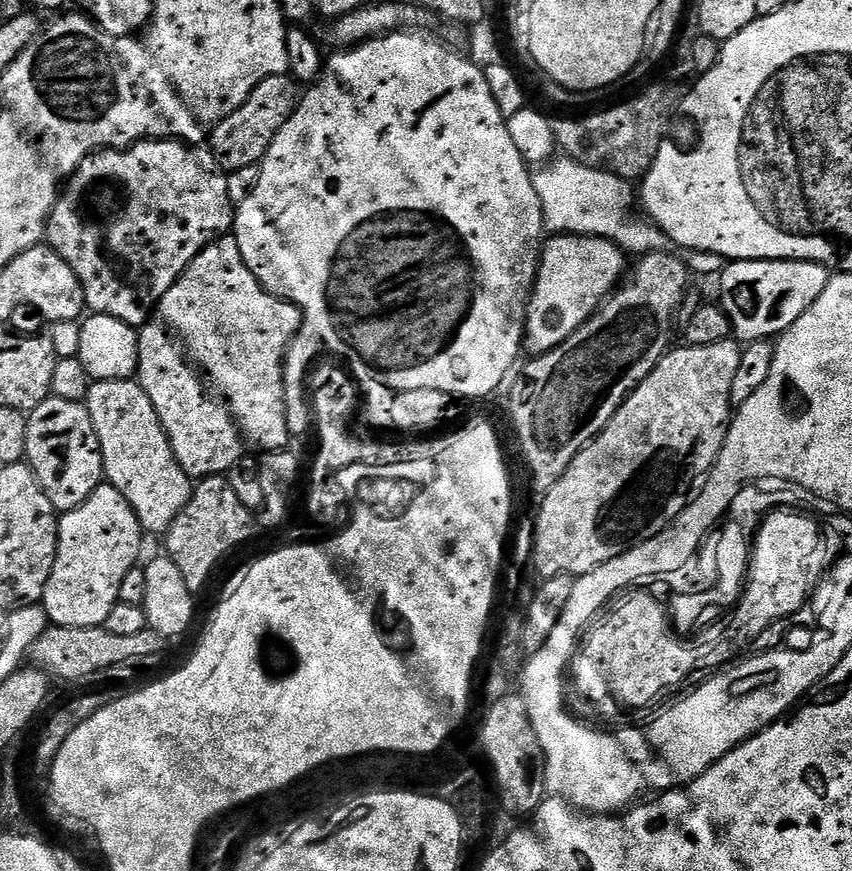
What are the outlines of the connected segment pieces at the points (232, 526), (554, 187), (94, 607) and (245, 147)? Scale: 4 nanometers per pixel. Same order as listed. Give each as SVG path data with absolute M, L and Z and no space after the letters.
M227 475L203 477L193 487L190 502L186 502L182 514L178 514L178 518L174 518L174 522L166 533L166 539L168 539L166 555L169 560L174 562L174 566L178 566L178 570L182 572L182 578L186 578L186 586L193 594L199 593L199 588L211 578L216 563L227 552L234 551L239 544L244 544L251 538L252 524L254 528L254 513L246 510L246 506L242 506L242 502L238 502L238 497L234 494Z
M556 158L537 167L532 172L532 181L534 190L538 190L544 226L549 233L600 236L618 245L625 253L633 252L636 258L648 256L651 252L669 251L670 241L660 228L647 219L635 220L632 217L633 185L613 172L588 168L577 160Z
M105 482L82 506L59 517L60 537L54 570L46 582L43 605L49 621L67 628L99 628L120 599L122 578L137 567L142 529L134 510Z
M291 75L271 76L262 81L246 98L246 102L234 114L230 114L221 124L216 125L210 133L210 145L216 155L215 163L225 173L242 170L243 167L259 165L268 147L274 142L278 130L292 116L298 103L297 81Z

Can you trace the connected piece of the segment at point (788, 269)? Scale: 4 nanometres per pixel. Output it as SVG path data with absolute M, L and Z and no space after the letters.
M738 260L727 267L718 276L718 307L727 316L735 339L740 342L779 337L799 316L806 314L818 294L826 290L830 275L823 264L809 260Z

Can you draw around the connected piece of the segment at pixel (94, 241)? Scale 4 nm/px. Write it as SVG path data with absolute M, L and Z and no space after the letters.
M144 140L123 150L93 152L76 167L76 171L63 185L60 198L48 219L46 244L64 259L66 266L70 266L70 270L74 270L84 291L84 302L89 313L118 318L132 328L139 329L148 323L148 317L152 315L156 305L167 295L170 286L178 282L178 278L187 270L190 262L194 262L194 258L198 258L202 250L209 248L220 237L229 235L233 231L234 205L228 193L228 176L213 167L211 163L203 164L192 152L195 151L179 140Z

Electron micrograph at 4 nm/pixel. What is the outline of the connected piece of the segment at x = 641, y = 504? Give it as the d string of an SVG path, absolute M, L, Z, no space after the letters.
M732 338L710 346L679 347L673 347L664 353L656 369L626 398L626 402L620 407L618 414L614 414L614 418L610 418L610 422L604 429L576 455L574 462L570 462L566 474L562 474L562 478L558 478L558 482L554 482L551 490L543 493L541 500L544 501L541 502L540 513L536 516L536 536L534 532L534 564L536 560L536 568L541 572L541 577L570 576L579 578L598 570L598 566L626 554L631 548L637 548L638 545L644 544L647 540L653 540L658 534L662 534L667 528L672 527L672 523L684 513L694 489L712 471L712 467L716 464L722 446L728 437L728 426L734 415L730 386L734 386L734 374L738 371L742 348Z

